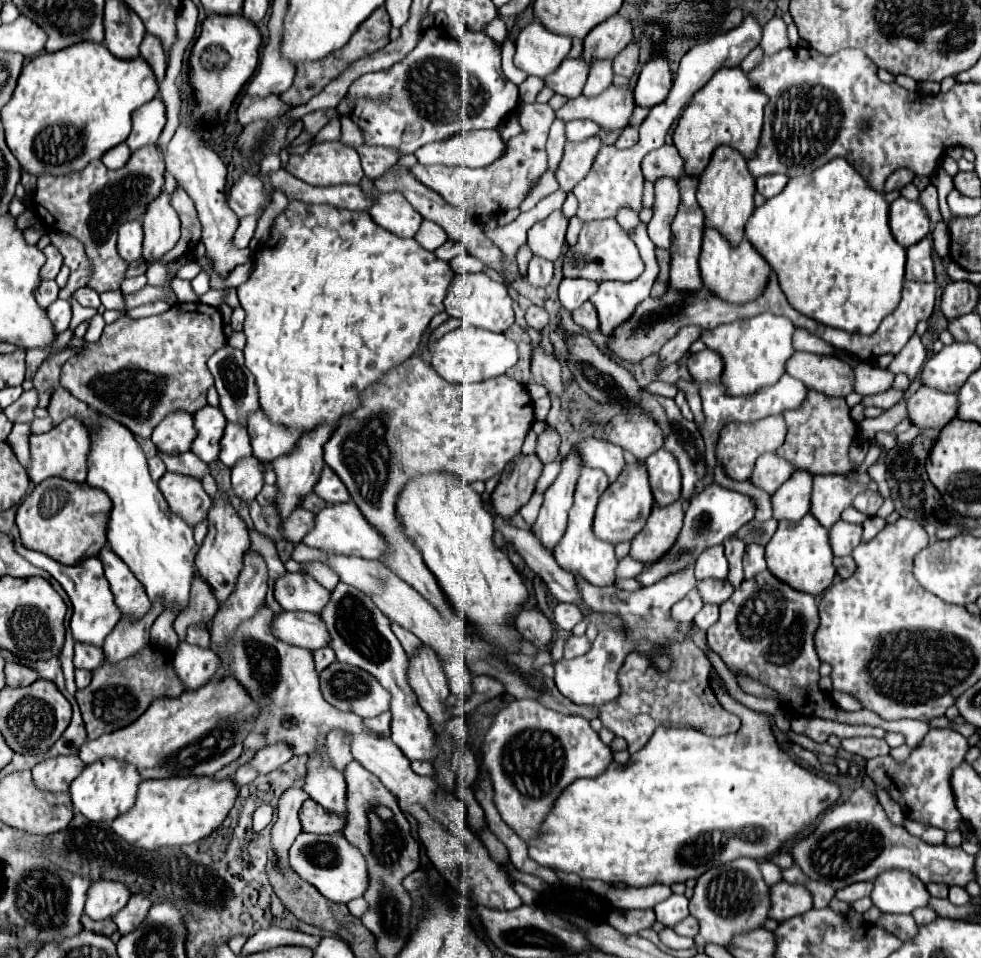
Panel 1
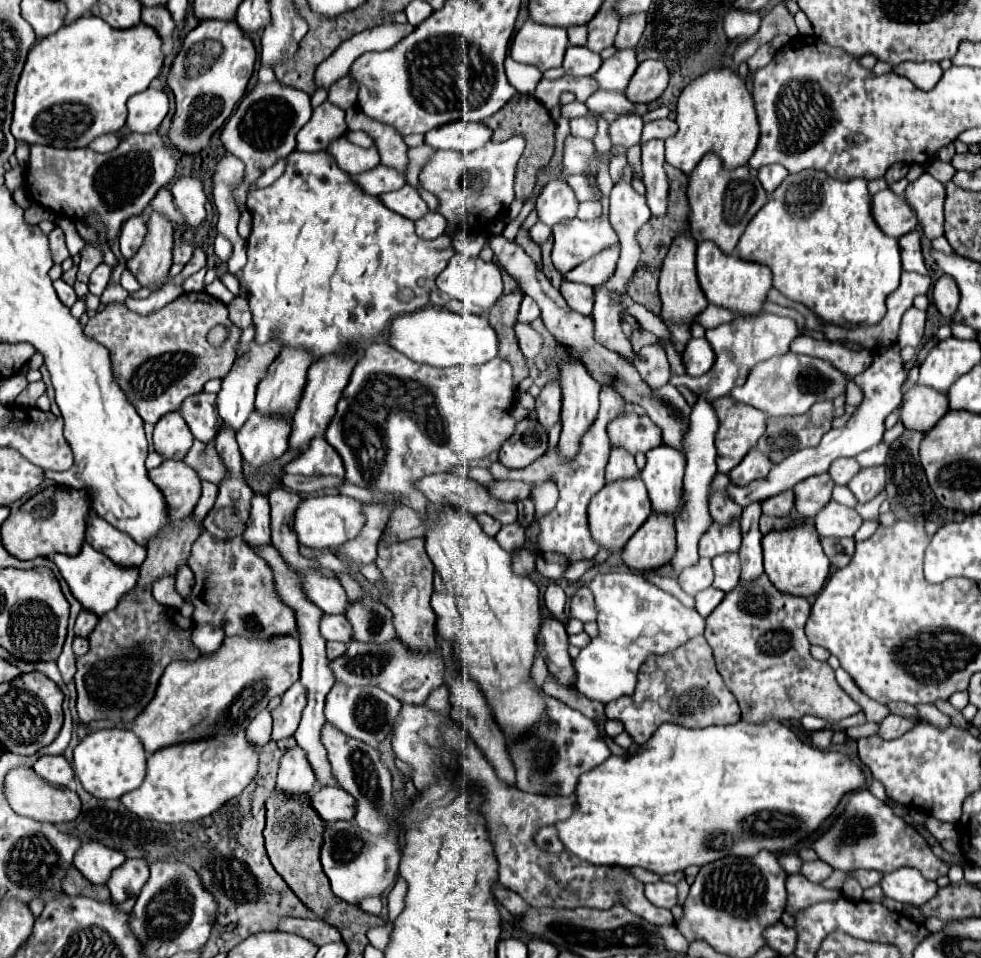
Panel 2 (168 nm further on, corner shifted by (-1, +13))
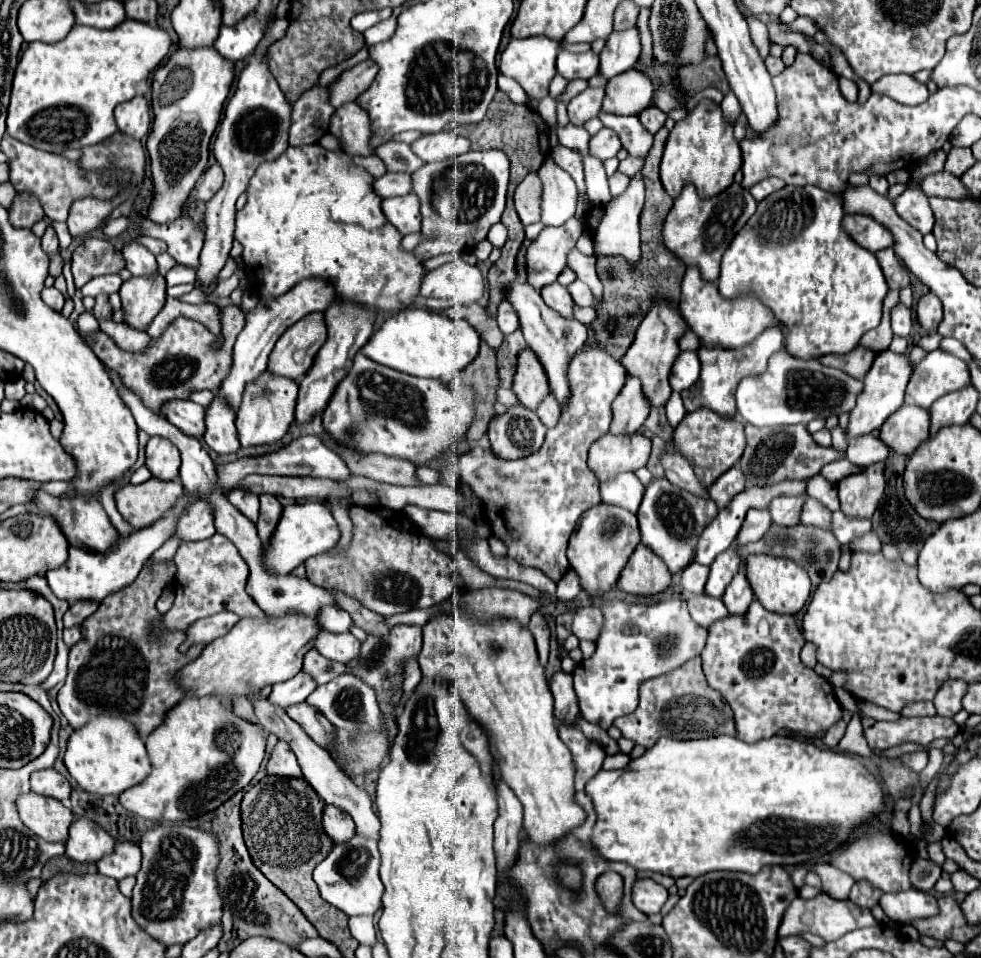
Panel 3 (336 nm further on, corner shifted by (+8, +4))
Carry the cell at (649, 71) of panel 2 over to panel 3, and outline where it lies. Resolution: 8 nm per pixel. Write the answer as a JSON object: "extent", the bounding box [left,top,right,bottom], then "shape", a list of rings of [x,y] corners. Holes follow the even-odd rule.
{"extent":[602,68,654,114],"shape":[[[636,68],[626,70],[626,74],[608,80],[602,110],[614,114],[640,114],[652,104],[652,92],[654,84],[644,72]]]}

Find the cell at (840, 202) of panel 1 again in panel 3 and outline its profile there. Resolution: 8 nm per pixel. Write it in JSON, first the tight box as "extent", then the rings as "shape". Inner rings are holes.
{"extent":[718,186,888,360],"shape":[[[784,186],[782,190],[770,194],[762,202],[758,202],[758,210],[756,210],[754,218],[750,218],[750,222],[746,222],[746,226],[734,236],[734,242],[730,244],[730,250],[726,250],[726,254],[722,258],[722,272],[720,272],[720,278],[718,278],[720,294],[722,296],[738,296],[742,292],[754,292],[774,312],[774,316],[784,324],[784,328],[788,328],[786,350],[790,354],[794,354],[796,358],[810,360],[810,358],[818,358],[822,354],[850,352],[850,350],[854,350],[858,346],[864,332],[876,328],[880,324],[880,318],[882,318],[882,300],[888,294],[886,278],[882,274],[882,268],[880,268],[876,256],[870,250],[856,244],[848,236],[848,232],[842,226],[842,218],[844,218],[844,200],[842,200],[840,194],[828,194],[826,190],[822,190],[818,186]]]}

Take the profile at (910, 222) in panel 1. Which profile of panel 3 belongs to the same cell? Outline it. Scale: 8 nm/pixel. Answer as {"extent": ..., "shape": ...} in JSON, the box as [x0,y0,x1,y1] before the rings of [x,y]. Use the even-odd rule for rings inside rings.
{"extent":[842,214,894,252],"shape":[[[846,214],[842,224],[846,226],[846,232],[860,246],[864,246],[870,252],[878,252],[878,250],[884,250],[888,246],[894,246],[892,232],[884,224],[876,222],[872,216],[866,216],[866,214]]]}

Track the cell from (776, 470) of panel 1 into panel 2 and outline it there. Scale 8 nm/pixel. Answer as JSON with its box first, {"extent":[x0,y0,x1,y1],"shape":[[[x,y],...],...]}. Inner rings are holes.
{"extent":[729,449,771,487],"shape":[[[751,449],[751,453],[747,453],[747,457],[743,457],[743,461],[729,473],[729,479],[733,485],[743,487],[759,477],[765,477],[769,469],[771,469],[771,461],[757,449]]]}

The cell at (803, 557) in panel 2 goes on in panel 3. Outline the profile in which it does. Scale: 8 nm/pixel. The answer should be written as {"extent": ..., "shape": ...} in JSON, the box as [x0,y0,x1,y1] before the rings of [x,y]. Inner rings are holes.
{"extent":[746,554,812,614],"shape":[[[750,554],[746,558],[746,576],[748,582],[756,594],[756,598],[762,602],[762,606],[770,612],[784,612],[784,614],[796,614],[804,608],[804,604],[810,598],[812,582],[810,576],[802,566],[798,566],[790,558],[778,558],[768,554]]]}

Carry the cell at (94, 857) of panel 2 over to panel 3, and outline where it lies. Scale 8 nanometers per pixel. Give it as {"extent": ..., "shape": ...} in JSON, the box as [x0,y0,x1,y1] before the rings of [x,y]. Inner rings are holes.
{"extent":[66,820,114,864],"shape":[[[74,820],[66,840],[66,856],[78,864],[96,864],[114,852],[114,840],[90,820]]]}

